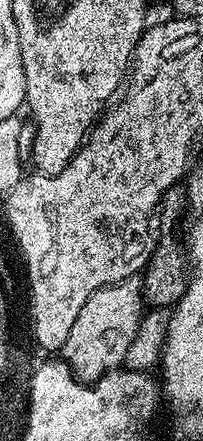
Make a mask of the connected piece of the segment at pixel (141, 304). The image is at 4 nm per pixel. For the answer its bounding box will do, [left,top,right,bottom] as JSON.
[62,279,146,382]

